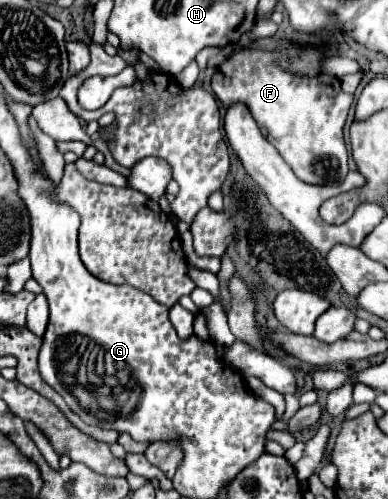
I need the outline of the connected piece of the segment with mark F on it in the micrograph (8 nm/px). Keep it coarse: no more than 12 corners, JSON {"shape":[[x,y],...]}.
{"shape":[[243,49],[212,91],[248,105],[300,181],[348,173],[340,79]]}

